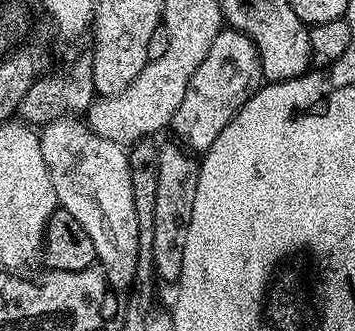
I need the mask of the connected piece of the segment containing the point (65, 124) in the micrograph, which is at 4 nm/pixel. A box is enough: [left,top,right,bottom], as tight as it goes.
[39,116,139,290]

